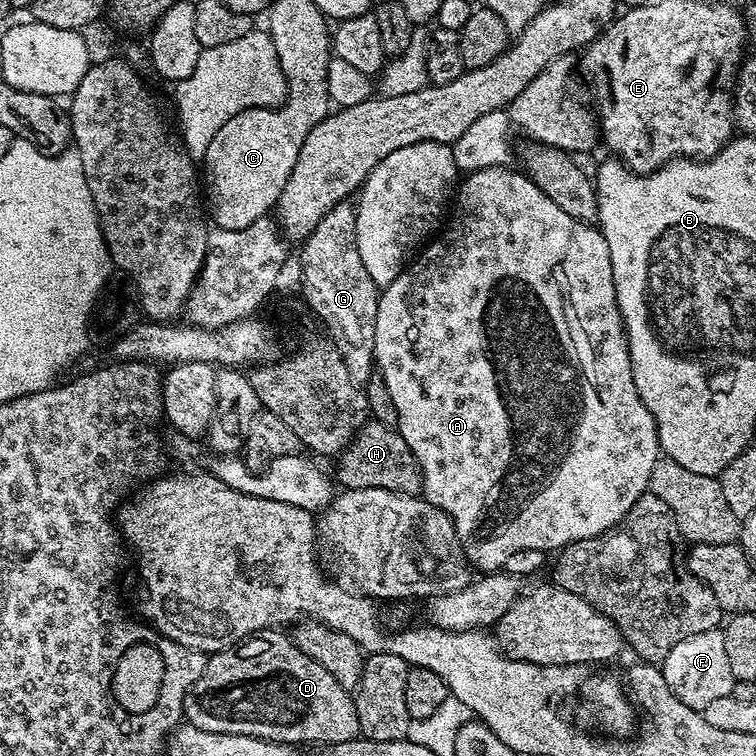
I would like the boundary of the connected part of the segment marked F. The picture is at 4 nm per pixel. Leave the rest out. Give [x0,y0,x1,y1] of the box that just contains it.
[662,628,738,710]

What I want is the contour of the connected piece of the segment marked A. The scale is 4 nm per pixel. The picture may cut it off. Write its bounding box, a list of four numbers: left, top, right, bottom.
[370,166,662,574]

